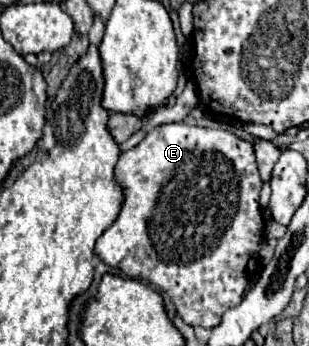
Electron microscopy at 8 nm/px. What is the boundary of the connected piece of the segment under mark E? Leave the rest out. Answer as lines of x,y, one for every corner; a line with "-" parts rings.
183,122
163,124
163,126
153,128
135,148
131,148
119,156
119,162
115,164
115,182
123,190
121,212
119,212
117,220
99,236
99,240
95,244
95,256
99,256
99,260
105,262
107,266
121,270
129,278
147,280
149,284
165,290
171,296
171,300
177,308
177,314
183,318
185,324
215,328
217,322
221,322
223,312
237,306
245,294
245,288
249,288
249,276
251,276
251,270
259,262
259,248
265,240
265,222
263,222
261,208
259,208
261,178
259,178
259,170
255,164
253,144
237,138
235,134
231,134
227,130
209,130
209,128
199,128
199,126
187,126

